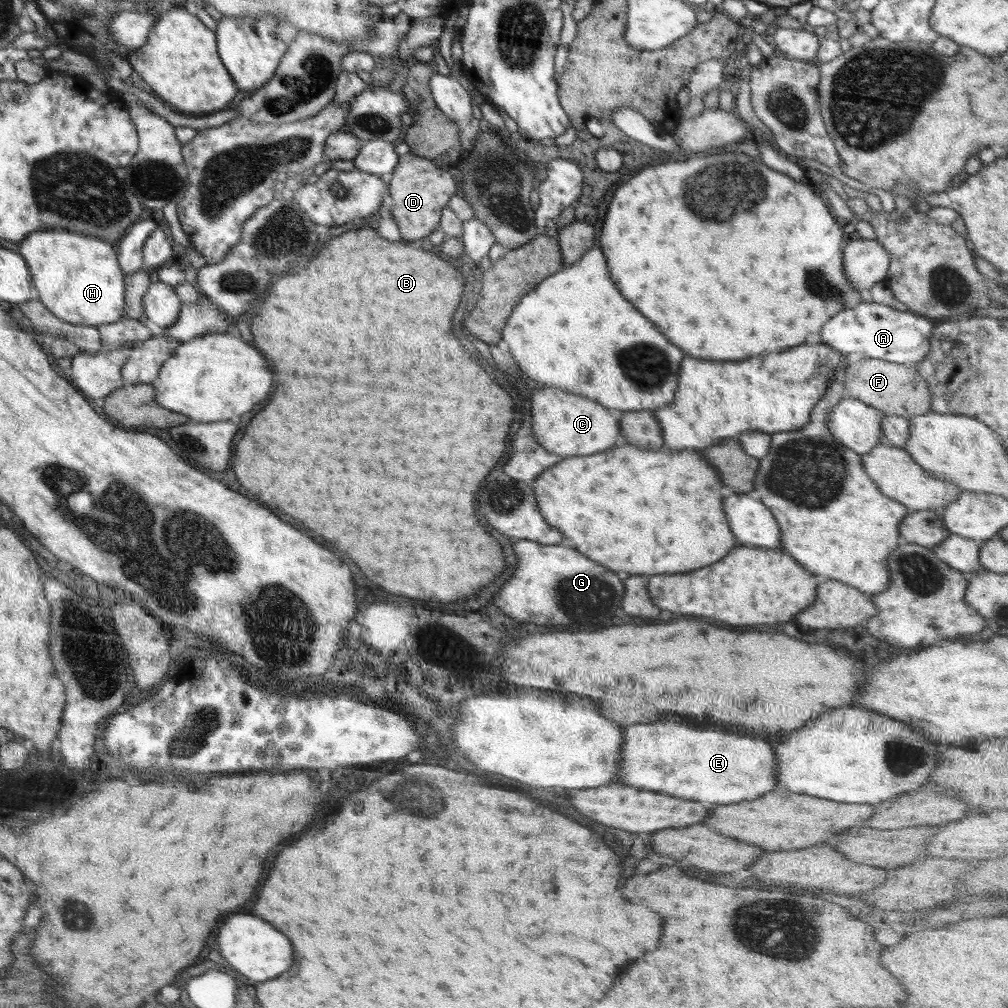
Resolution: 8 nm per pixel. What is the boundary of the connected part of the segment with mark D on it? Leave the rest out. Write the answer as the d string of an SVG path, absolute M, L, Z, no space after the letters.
M412 154L399 157L391 172L389 193L392 198L392 216L400 227L402 240L420 240L438 229L440 216L452 196L459 193L459 184L454 170L444 169L424 156Z

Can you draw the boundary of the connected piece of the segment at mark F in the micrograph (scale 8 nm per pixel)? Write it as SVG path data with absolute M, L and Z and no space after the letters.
M856 357L846 368L842 383L847 396L865 402L875 409L880 409L887 415L898 415L910 419L932 411L930 410L932 393L924 377L920 376L912 365Z

